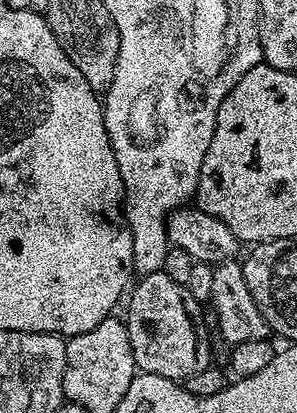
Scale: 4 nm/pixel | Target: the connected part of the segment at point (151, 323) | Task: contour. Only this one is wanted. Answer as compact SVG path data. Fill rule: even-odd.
M167 271L140 276L126 298L126 305L129 347L133 347L138 372L183 383L189 375L212 368L211 337L203 318L204 306L193 299L182 280L174 281Z

